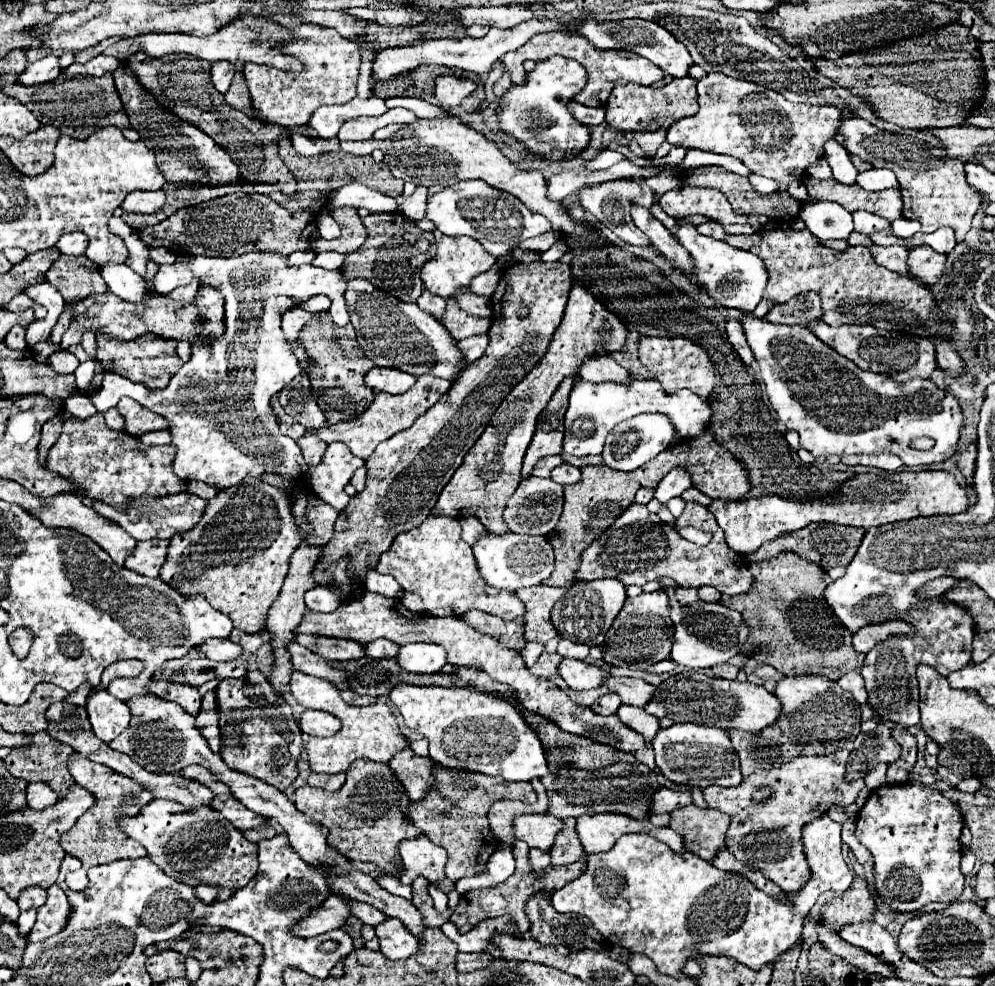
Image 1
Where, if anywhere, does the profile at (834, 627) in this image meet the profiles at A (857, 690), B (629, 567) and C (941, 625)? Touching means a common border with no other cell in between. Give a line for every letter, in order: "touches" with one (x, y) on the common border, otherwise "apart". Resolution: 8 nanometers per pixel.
A: touches (847, 672)
B: touches (751, 576)
C: touches (863, 662)

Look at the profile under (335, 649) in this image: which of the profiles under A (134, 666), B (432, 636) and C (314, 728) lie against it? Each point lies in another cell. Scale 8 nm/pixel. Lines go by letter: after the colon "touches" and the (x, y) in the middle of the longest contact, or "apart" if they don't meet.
A: apart
B: touches (331, 637)
C: apart

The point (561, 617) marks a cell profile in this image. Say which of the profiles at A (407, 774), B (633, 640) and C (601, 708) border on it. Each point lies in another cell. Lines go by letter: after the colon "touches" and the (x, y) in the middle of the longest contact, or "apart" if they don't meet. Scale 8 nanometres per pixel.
A: apart
B: touches (613, 621)
C: apart

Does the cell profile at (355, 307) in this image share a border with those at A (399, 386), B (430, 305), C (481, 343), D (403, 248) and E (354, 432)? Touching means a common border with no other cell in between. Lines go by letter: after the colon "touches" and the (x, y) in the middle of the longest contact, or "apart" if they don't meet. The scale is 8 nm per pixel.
A: touches (398, 369)
B: touches (427, 312)
C: touches (460, 352)
D: touches (383, 290)
E: touches (435, 376)

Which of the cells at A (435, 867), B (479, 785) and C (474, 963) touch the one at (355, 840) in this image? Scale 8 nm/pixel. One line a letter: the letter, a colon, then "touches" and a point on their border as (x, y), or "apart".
A: touches (402, 840)
B: touches (410, 820)
C: apart

